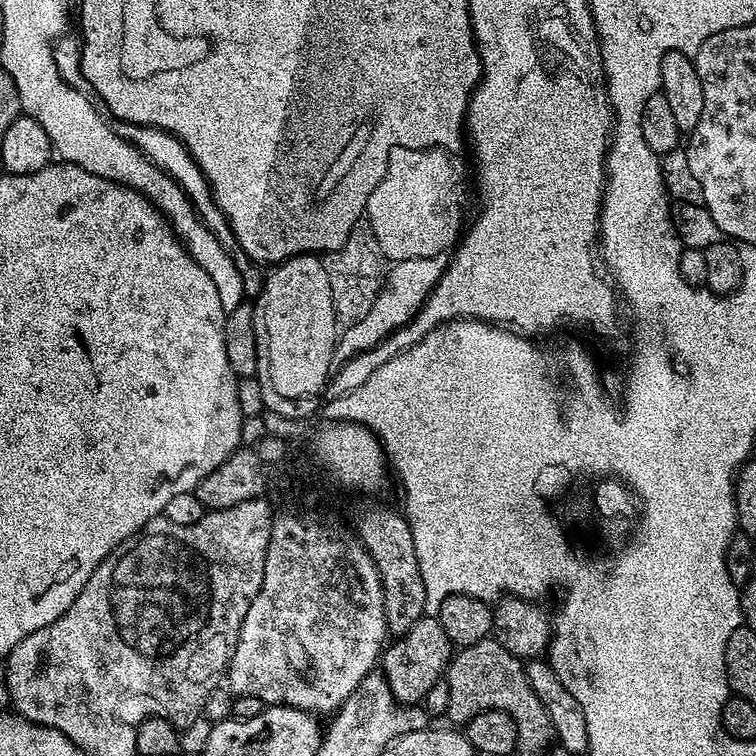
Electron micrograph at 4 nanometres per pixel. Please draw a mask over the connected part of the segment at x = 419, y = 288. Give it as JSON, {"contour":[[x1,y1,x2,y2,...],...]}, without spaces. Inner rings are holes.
{"contour":[[439,252,430,258,416,258,414,260,393,263,386,272,383,285,380,287,370,312,359,321,349,323,348,328,343,329,337,337,335,351,341,361,346,361,351,356,361,351,364,340,364,328,376,328,370,338,372,344,377,344,397,330,409,323,416,316,418,310,428,299,429,293,440,280,442,274,448,268,451,257,446,252],[352,330,352,334,350,331]]}

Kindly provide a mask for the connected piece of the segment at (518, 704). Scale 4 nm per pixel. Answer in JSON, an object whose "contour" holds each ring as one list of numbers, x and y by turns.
{"contour":[[488,637,474,646,459,649,446,673,450,697,445,715,453,725,463,726,484,710,500,709,510,714,521,733,519,751,526,754,543,752,554,738,548,711,526,678,523,661,506,650,495,637]]}

